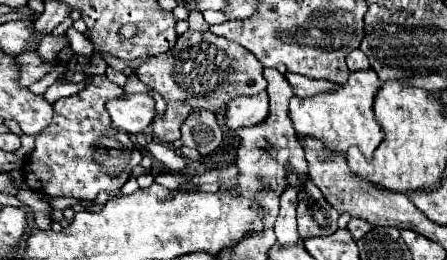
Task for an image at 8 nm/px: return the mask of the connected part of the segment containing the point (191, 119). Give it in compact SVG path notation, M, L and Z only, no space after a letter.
M194 110L182 124L182 144L188 148L196 148L204 156L218 150L224 136L216 116L208 110Z

